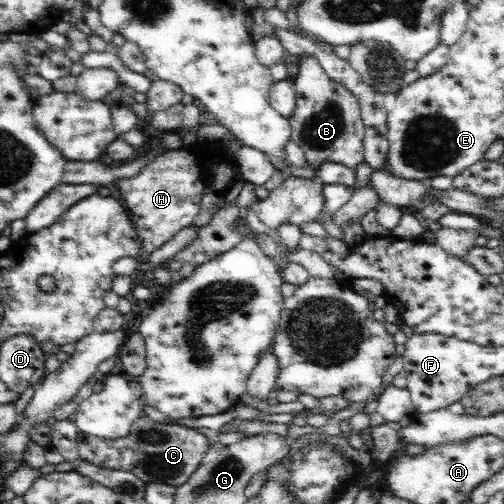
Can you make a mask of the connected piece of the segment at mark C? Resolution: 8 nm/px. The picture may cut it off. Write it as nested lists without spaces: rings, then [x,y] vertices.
[[[142,414],[141,417],[136,418],[134,422],[132,422],[131,429],[126,436],[115,438],[114,440],[105,438],[102,439],[97,436],[90,435],[82,435],[78,441],[78,450],[79,450],[79,459],[87,462],[88,464],[92,464],[102,469],[110,469],[110,470],[119,470],[124,472],[130,472],[135,474],[144,484],[155,484],[156,486],[161,487],[163,484],[167,484],[168,486],[182,486],[189,478],[198,470],[198,466],[202,464],[202,460],[204,460],[204,454],[208,452],[208,448],[210,448],[210,440],[203,433],[198,432],[195,428],[187,428],[186,426],[178,425],[177,423],[166,423],[166,422],[154,422],[148,416]]]

